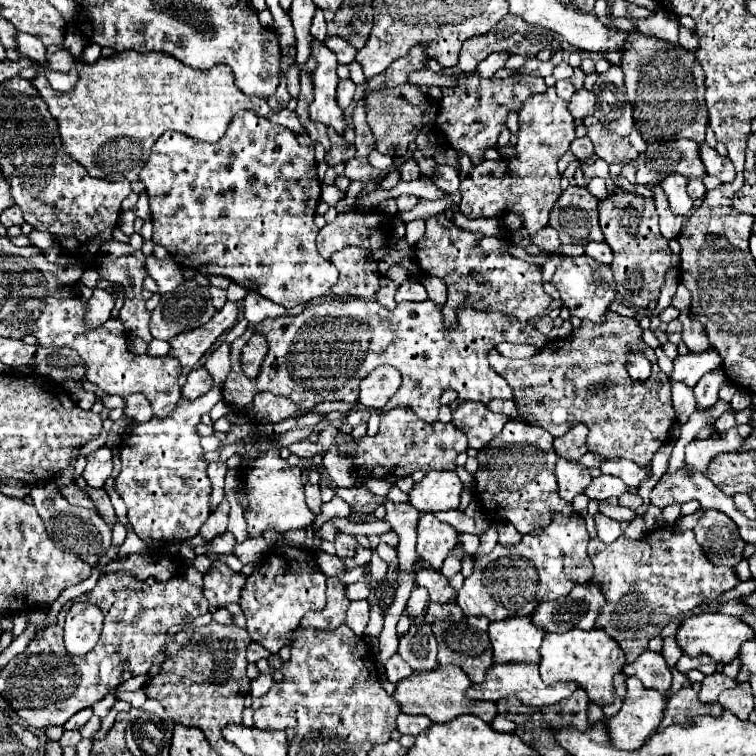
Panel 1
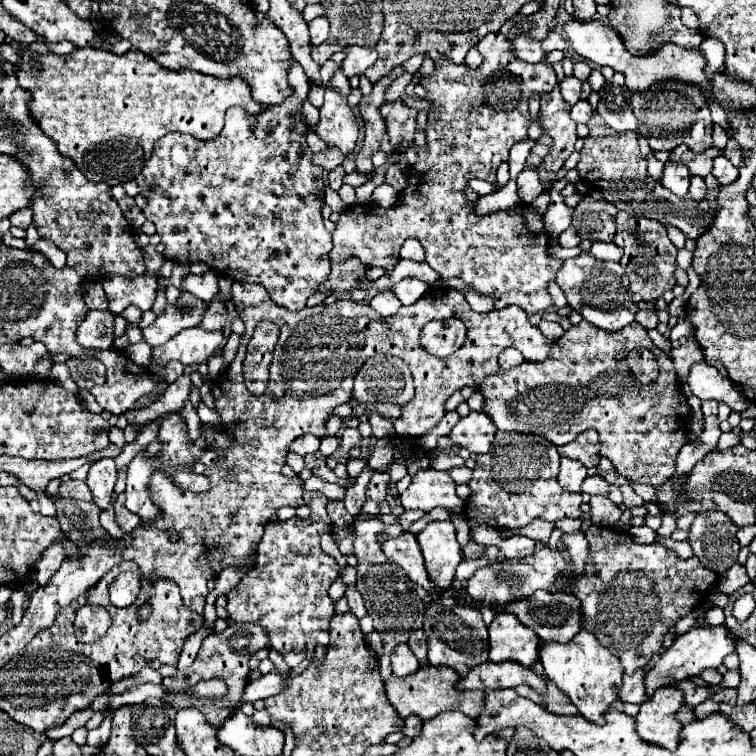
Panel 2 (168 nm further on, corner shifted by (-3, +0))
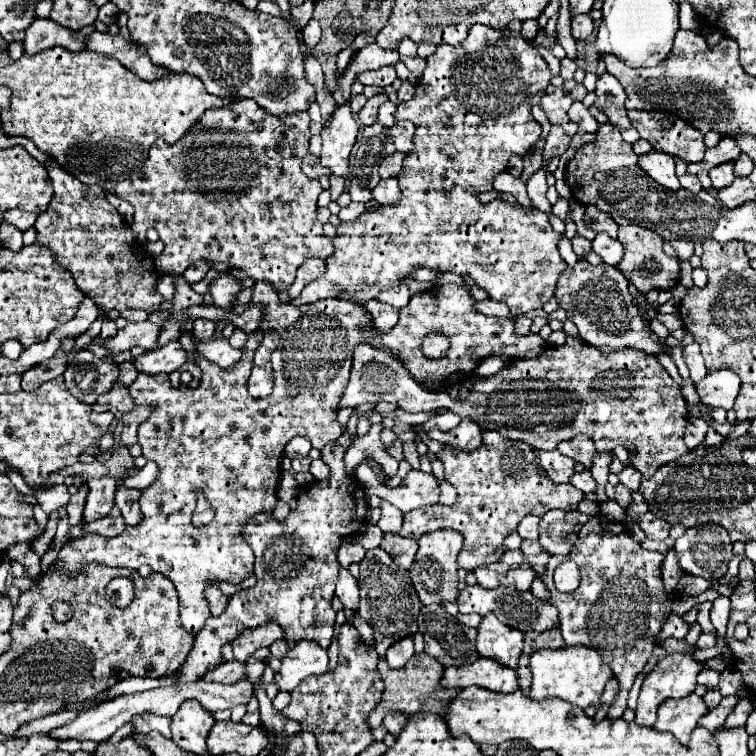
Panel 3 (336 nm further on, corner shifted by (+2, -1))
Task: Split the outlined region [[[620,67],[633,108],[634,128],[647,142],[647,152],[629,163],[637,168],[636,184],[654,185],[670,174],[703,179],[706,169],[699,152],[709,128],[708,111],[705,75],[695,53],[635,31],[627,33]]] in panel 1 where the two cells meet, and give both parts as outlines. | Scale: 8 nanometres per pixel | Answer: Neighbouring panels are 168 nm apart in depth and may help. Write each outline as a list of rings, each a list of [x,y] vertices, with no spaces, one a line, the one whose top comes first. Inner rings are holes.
[[[635,31],[627,33],[620,67],[633,108],[634,128],[645,142],[687,139],[703,143],[709,128],[705,75],[694,52]]]
[[[694,140],[647,143],[646,151],[629,163],[637,168],[636,184],[654,185],[670,174],[680,174],[688,179],[703,179],[706,176],[706,169],[699,155],[700,145]]]

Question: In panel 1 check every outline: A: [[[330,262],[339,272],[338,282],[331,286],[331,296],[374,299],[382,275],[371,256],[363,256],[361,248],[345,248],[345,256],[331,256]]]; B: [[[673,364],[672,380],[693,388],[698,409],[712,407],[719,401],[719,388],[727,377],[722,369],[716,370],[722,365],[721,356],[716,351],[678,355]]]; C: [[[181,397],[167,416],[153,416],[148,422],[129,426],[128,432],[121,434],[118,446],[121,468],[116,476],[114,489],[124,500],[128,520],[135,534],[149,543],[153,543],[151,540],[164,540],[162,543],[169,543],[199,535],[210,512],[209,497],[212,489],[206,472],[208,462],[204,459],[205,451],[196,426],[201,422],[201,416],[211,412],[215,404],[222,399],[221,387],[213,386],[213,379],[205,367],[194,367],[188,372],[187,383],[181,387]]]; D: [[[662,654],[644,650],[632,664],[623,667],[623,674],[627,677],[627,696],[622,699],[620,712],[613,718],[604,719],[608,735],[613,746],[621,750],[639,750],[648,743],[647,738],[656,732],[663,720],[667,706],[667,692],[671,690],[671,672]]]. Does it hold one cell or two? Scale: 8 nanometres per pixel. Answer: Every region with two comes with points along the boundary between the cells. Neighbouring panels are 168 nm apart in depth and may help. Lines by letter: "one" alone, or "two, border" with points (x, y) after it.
A: one
B: two, border (715, 369), (705, 373), (693, 388)
C: two, border (213, 386), (194, 399), (182, 398)
D: two, border (628, 677), (631, 675), (635, 676), (645, 687), (657, 689), (664, 694)

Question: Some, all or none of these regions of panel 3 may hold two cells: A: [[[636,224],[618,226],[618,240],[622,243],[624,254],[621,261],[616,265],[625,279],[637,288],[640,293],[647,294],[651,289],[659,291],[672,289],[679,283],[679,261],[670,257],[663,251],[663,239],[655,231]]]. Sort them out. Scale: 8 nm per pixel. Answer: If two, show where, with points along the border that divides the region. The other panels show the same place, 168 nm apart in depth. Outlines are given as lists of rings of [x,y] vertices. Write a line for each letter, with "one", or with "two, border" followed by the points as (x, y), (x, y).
A: one

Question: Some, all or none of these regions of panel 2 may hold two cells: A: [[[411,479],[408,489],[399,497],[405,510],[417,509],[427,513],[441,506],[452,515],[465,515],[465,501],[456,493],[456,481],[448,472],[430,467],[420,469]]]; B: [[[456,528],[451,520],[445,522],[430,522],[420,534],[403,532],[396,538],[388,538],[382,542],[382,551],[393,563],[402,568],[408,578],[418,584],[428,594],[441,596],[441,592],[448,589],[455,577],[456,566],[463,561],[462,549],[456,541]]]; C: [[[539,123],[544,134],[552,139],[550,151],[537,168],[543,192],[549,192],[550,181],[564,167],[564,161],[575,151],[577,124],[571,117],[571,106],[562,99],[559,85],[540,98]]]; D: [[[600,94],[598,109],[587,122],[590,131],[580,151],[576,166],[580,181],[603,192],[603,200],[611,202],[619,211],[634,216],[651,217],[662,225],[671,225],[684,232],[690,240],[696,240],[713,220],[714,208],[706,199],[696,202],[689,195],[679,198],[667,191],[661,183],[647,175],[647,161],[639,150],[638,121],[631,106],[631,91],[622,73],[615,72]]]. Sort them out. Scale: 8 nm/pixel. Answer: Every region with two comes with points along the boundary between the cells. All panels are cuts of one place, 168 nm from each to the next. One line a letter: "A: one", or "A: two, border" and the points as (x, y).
A: one
B: two, border (416, 536), (427, 575), (441, 591)
C: one
D: two, border (594, 111), (613, 129), (618, 131), (636, 131)

